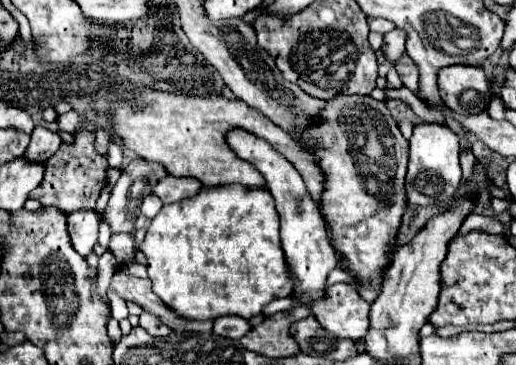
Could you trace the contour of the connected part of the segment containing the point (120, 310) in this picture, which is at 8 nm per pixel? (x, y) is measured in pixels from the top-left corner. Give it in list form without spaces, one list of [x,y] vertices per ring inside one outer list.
[[[107,290],[107,296],[109,296],[109,300],[111,300],[111,316],[113,316],[115,320],[123,320],[123,318],[127,318],[129,312],[127,312],[125,300],[123,300],[117,292],[113,292],[113,290]]]

